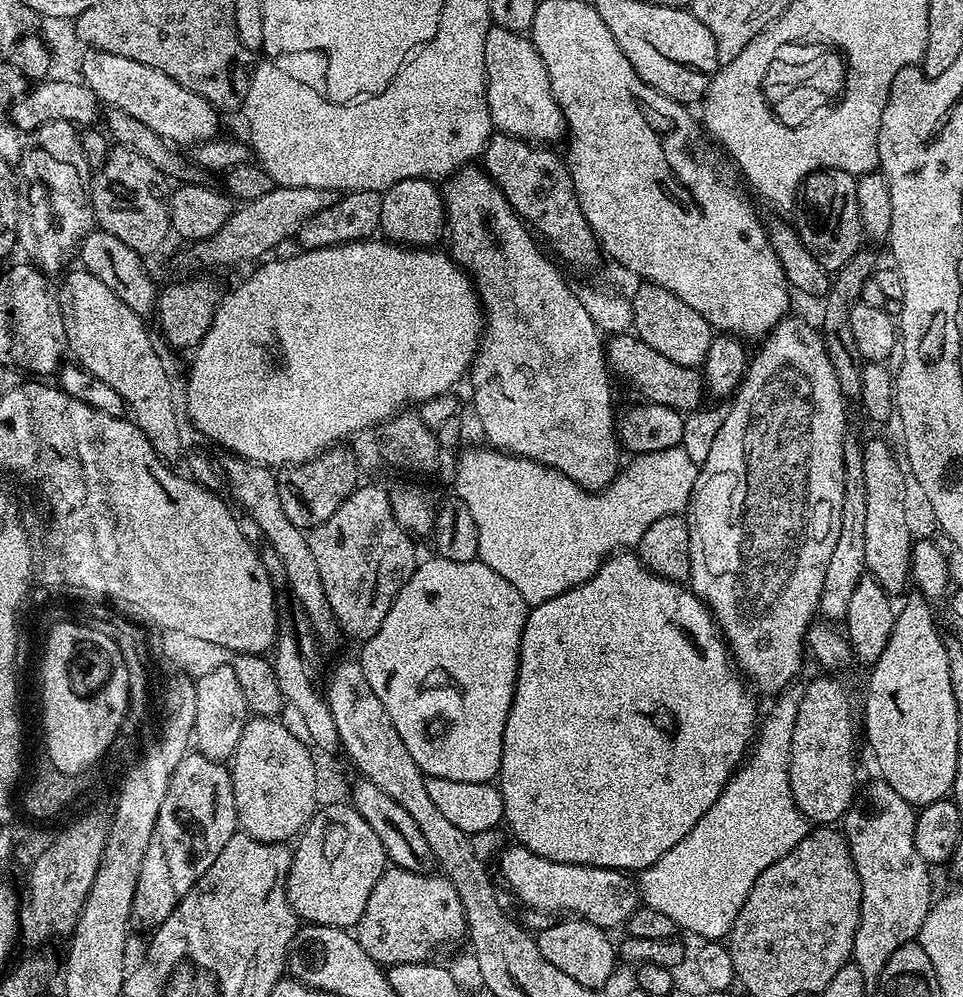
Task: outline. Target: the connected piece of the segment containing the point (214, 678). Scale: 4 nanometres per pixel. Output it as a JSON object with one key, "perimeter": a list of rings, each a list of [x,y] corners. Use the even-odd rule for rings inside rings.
{"perimeter":[[[225,662],[213,667],[209,673],[202,674],[195,681],[195,686],[196,713],[192,731],[195,751],[211,760],[231,761],[238,746],[238,738],[242,738],[242,730],[250,719],[246,698],[242,698],[242,686],[238,686],[238,678],[234,675],[231,663]]]}

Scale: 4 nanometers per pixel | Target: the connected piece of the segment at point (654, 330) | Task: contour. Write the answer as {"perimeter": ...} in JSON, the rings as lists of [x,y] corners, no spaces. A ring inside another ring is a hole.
{"perimeter":[[[647,282],[637,283],[636,293],[631,293],[632,301],[632,326],[635,335],[640,337],[646,346],[651,346],[658,350],[665,358],[670,358],[670,362],[678,362],[678,366],[699,369],[706,358],[706,350],[710,350],[714,330],[698,314],[698,310],[690,310],[682,298],[670,294],[657,284]]]}

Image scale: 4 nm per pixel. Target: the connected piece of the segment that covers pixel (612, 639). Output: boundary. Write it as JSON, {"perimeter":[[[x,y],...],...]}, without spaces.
{"perimeter":[[[621,550],[609,556],[602,567],[586,582],[566,590],[566,594],[558,594],[558,598],[550,598],[546,602],[535,605],[529,611],[522,630],[518,678],[516,679],[516,689],[514,690],[514,698],[510,706],[510,714],[506,718],[502,762],[500,763],[500,775],[498,777],[498,787],[504,803],[506,828],[509,828],[516,835],[515,843],[519,847],[530,850],[534,854],[554,862],[585,864],[595,868],[618,868],[629,874],[639,873],[641,870],[649,868],[654,862],[658,862],[658,858],[662,858],[662,854],[666,854],[666,850],[670,850],[670,846],[678,846],[678,842],[682,842],[682,838],[686,838],[686,834],[690,834],[690,830],[694,830],[694,822],[698,822],[698,818],[702,818],[702,814],[706,814],[706,810],[710,810],[710,806],[714,806],[714,802],[718,802],[718,794],[722,794],[722,790],[727,786],[728,781],[731,780],[736,769],[740,767],[745,759],[746,753],[753,747],[754,737],[758,731],[758,715],[756,716],[755,700],[757,697],[753,695],[750,688],[750,693],[748,693],[747,687],[749,688],[749,685],[745,683],[739,671],[734,667],[733,661],[730,659],[728,645],[725,644],[723,636],[720,635],[720,629],[716,627],[716,622],[713,620],[712,614],[703,600],[692,593],[691,587],[674,580],[667,580],[651,572],[640,561],[639,555],[635,551]]]}

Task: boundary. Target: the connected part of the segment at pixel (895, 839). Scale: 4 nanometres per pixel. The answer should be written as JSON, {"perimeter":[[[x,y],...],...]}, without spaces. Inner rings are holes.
{"perimeter":[[[879,778],[873,780],[873,784],[868,784],[865,788],[863,785],[862,795],[848,809],[842,821],[842,831],[848,840],[854,870],[858,870],[858,878],[862,882],[862,906],[858,918],[858,930],[854,934],[851,963],[856,964],[858,970],[862,970],[862,978],[867,981],[882,974],[888,961],[885,954],[891,952],[894,945],[901,948],[913,943],[919,937],[922,922],[926,922],[926,914],[934,903],[932,876],[928,873],[931,872],[930,866],[922,858],[922,854],[918,854],[918,846],[914,846],[917,809],[908,804],[906,798],[896,793],[885,780]]]}

